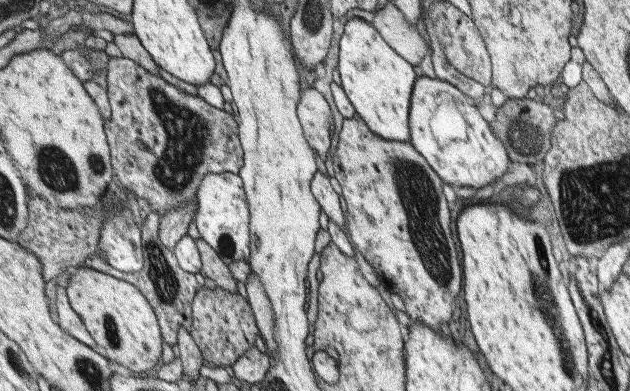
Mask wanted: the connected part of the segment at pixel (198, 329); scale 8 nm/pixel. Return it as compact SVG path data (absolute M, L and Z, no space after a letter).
M219 286L216 289L203 287L198 290L193 303L194 323L191 328L193 338L199 346L204 359L215 366L231 371L231 367L247 351L255 347L260 336L259 325L248 297L234 293Z

